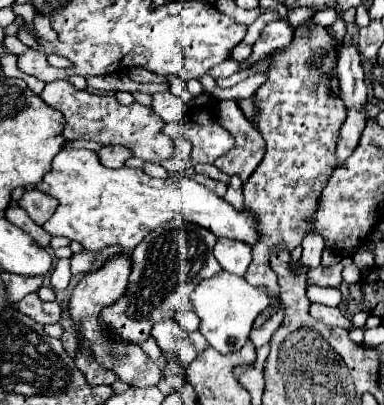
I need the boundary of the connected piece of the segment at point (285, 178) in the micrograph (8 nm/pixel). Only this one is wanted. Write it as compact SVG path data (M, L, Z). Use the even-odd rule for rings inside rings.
M309 18L307 22L303 22L301 26L295 28L295 36L291 40L291 44L283 50L277 50L275 54L271 54L265 60L259 60L247 68L241 68L239 72L235 72L229 78L219 80L217 84L221 88L227 86L235 86L237 82L253 76L253 74L265 74L265 82L257 88L257 92L253 94L257 112L255 112L255 122L257 128L261 132L261 136L265 138L267 144L267 152L261 160L261 164L255 168L255 172L249 176L249 180L243 184L243 194L245 194L245 206L251 208L251 212L255 212L257 220L259 220L259 232L261 232L261 244L257 244L253 248L253 262L251 268L247 270L245 280L249 284L255 286L267 287L266 294L270 299L270 305L263 310L260 315L265 319L273 316L273 307L279 299L279 285L277 275L273 274L273 270L269 268L269 256L281 250L293 252L297 246L301 246L303 236L309 232L309 222L307 218L313 214L315 204L323 192L323 188L327 186L329 176L333 174L333 170L337 168L337 140L339 140L339 130L347 118L347 108L341 96L331 94L331 72L337 66L339 60L339 48L343 46L343 42L339 42L337 38L333 38L325 26L315 24L313 18Z

